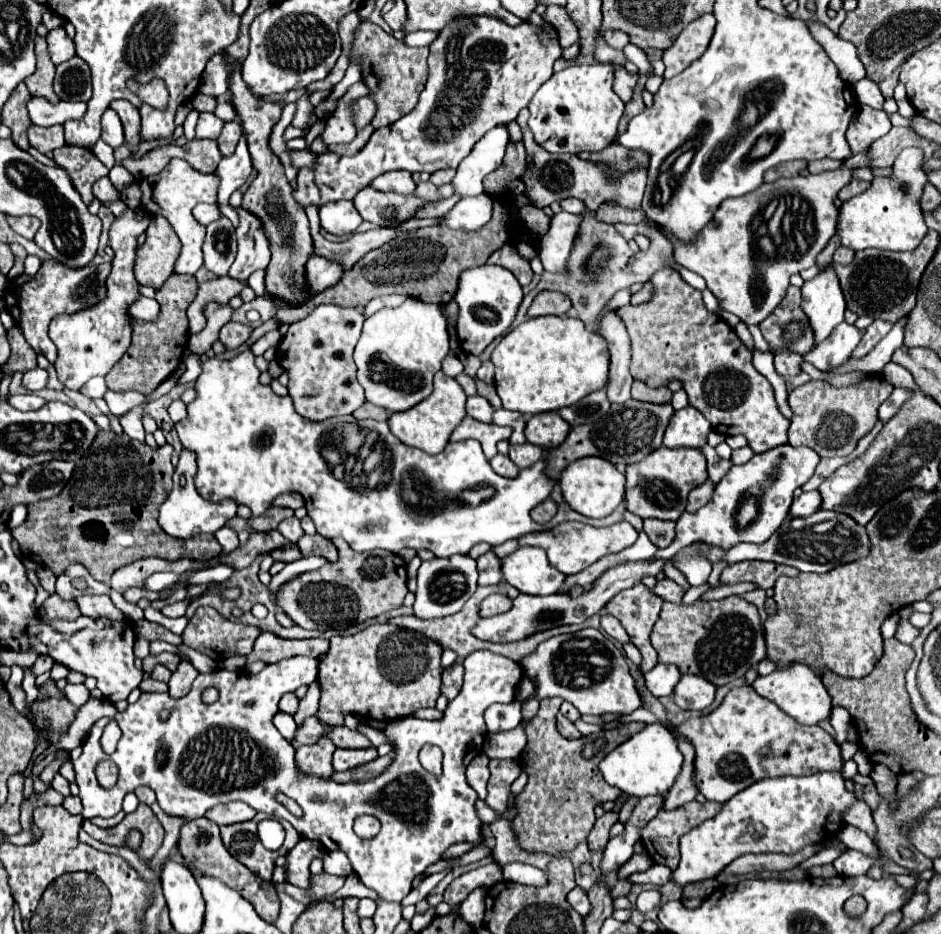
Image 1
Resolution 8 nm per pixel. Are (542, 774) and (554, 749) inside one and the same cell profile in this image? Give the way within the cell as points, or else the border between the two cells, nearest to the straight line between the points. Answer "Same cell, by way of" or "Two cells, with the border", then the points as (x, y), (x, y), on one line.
Same cell, by way of (545, 760)

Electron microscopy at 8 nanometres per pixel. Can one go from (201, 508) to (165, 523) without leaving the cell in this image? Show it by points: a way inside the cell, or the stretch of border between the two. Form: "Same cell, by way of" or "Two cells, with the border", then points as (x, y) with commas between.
Same cell, by way of (183, 514)

